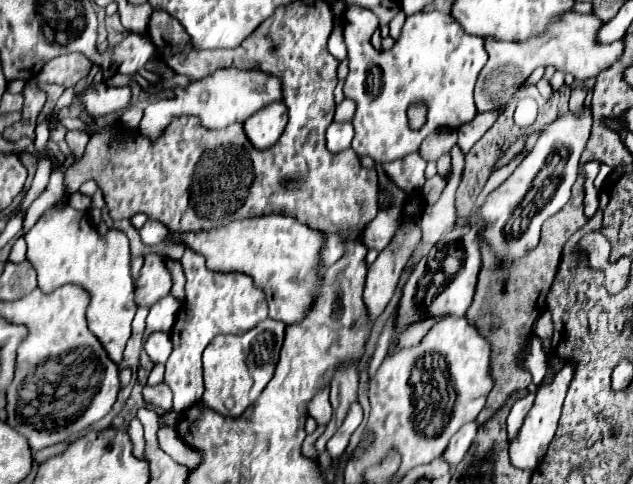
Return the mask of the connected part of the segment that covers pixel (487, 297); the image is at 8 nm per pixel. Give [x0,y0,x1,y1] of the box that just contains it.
[466,174,586,424]

